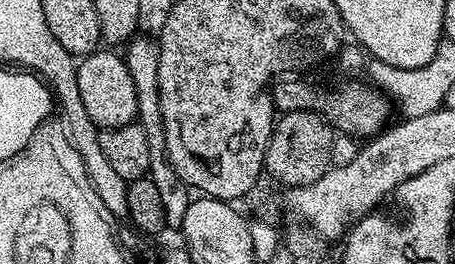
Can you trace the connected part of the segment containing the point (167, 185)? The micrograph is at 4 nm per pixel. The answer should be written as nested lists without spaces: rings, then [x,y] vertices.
[[[137,35],[124,46],[123,56],[127,63],[127,71],[131,71],[131,79],[135,83],[135,99],[137,100],[137,116],[139,124],[143,127],[143,135],[147,135],[147,147],[151,151],[148,176],[159,190],[163,202],[163,215],[166,226],[173,231],[180,230],[183,215],[187,215],[187,207],[191,200],[190,190],[184,181],[179,179],[175,167],[165,153],[165,128],[163,115],[159,107],[159,51],[154,38]]]

